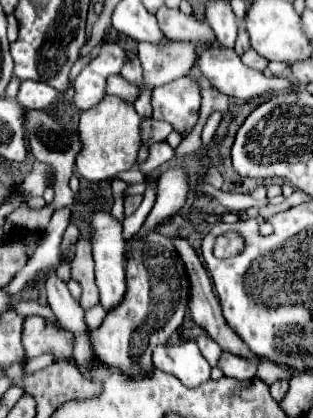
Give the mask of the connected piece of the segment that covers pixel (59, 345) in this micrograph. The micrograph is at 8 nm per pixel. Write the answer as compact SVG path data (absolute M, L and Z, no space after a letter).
M32 315L32 317L26 317L24 319L24 331L22 331L22 345L24 345L24 351L26 351L26 357L38 357L46 351L52 351L56 361L62 359L62 357L68 357L70 363L74 363L72 359L72 337L68 335L66 329L62 329L60 325L56 325L54 321L48 321L40 315Z

